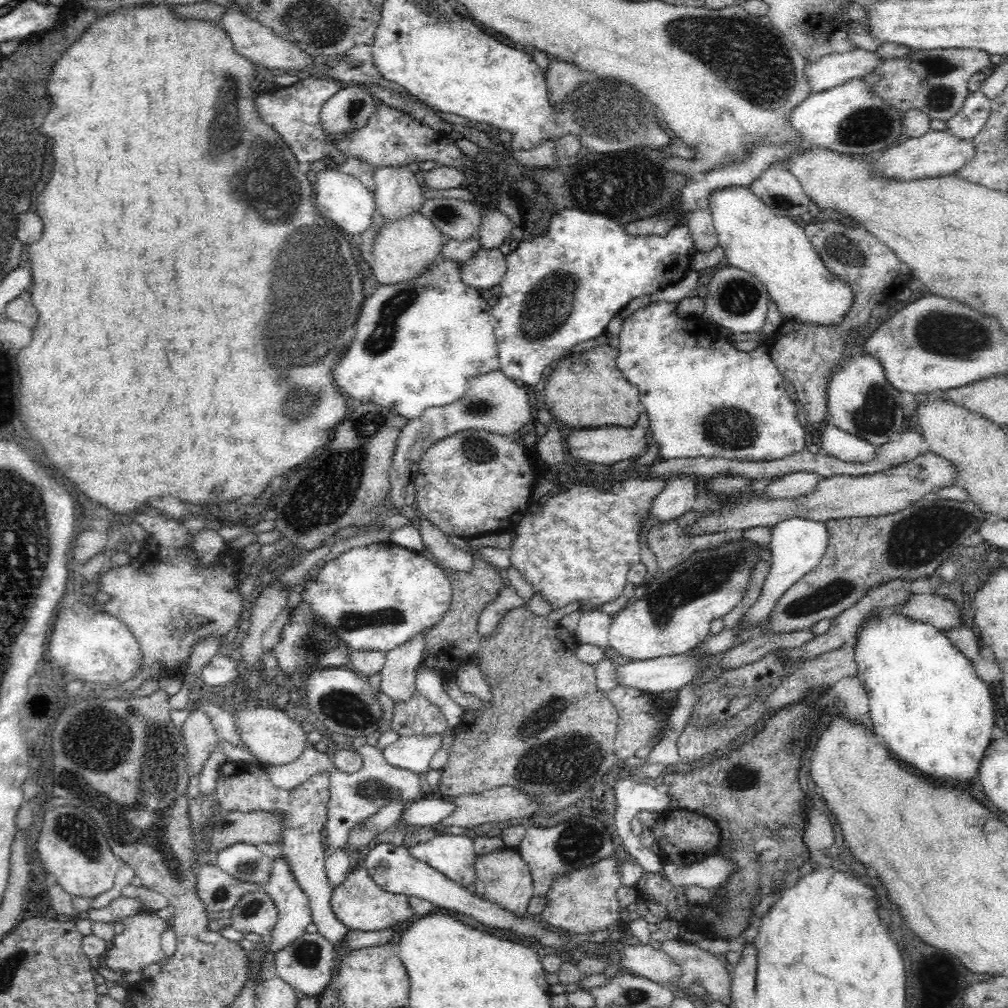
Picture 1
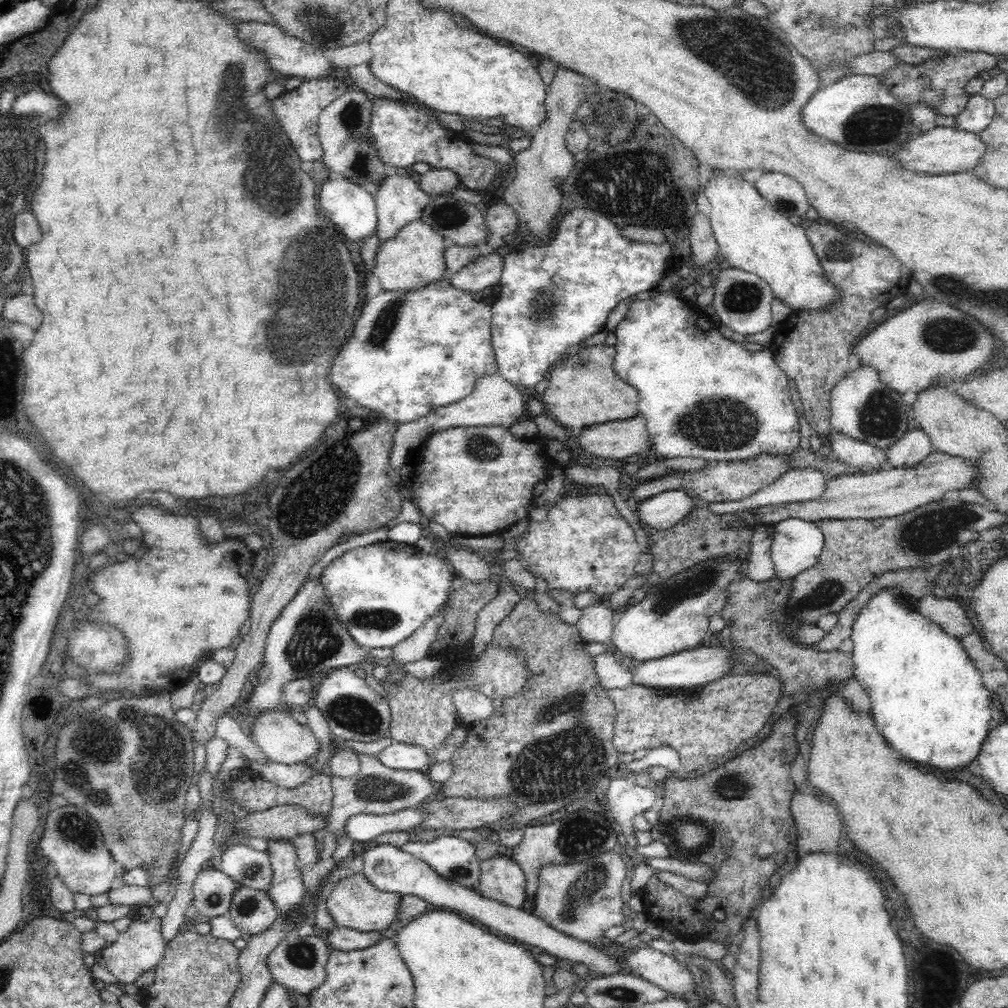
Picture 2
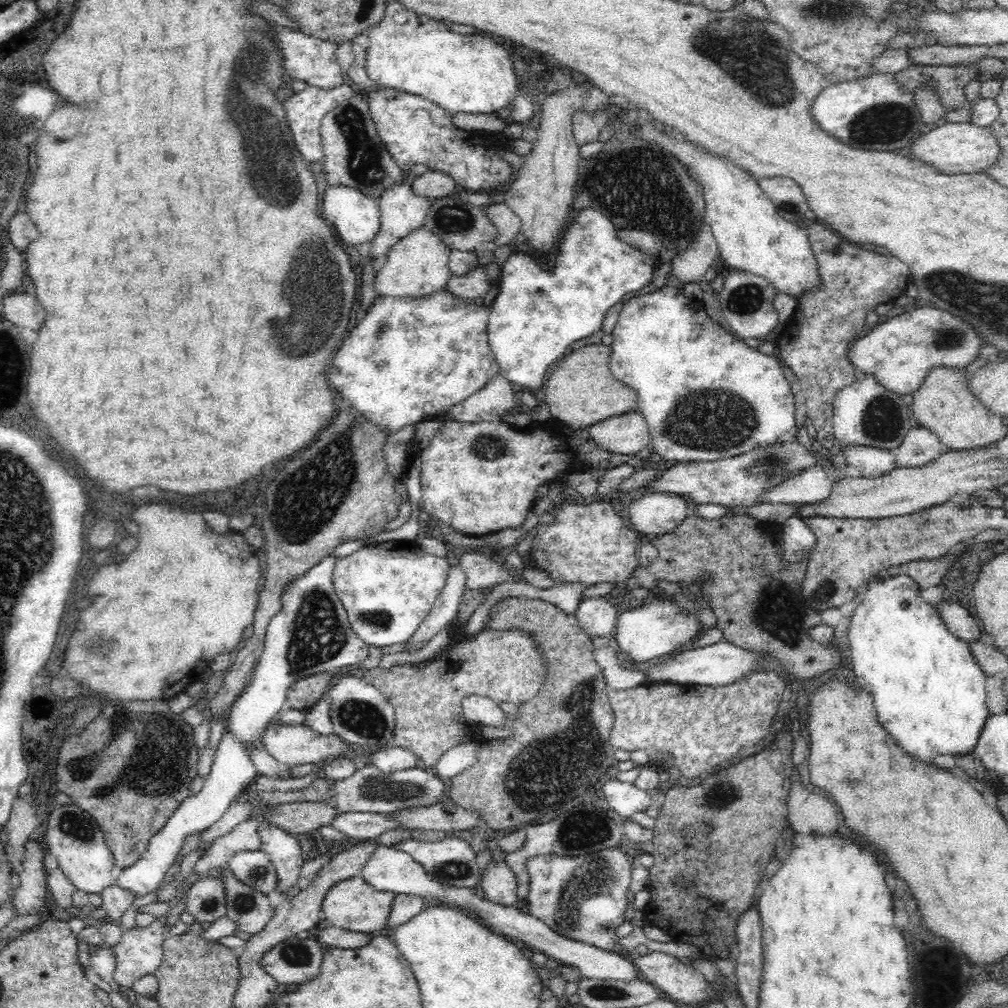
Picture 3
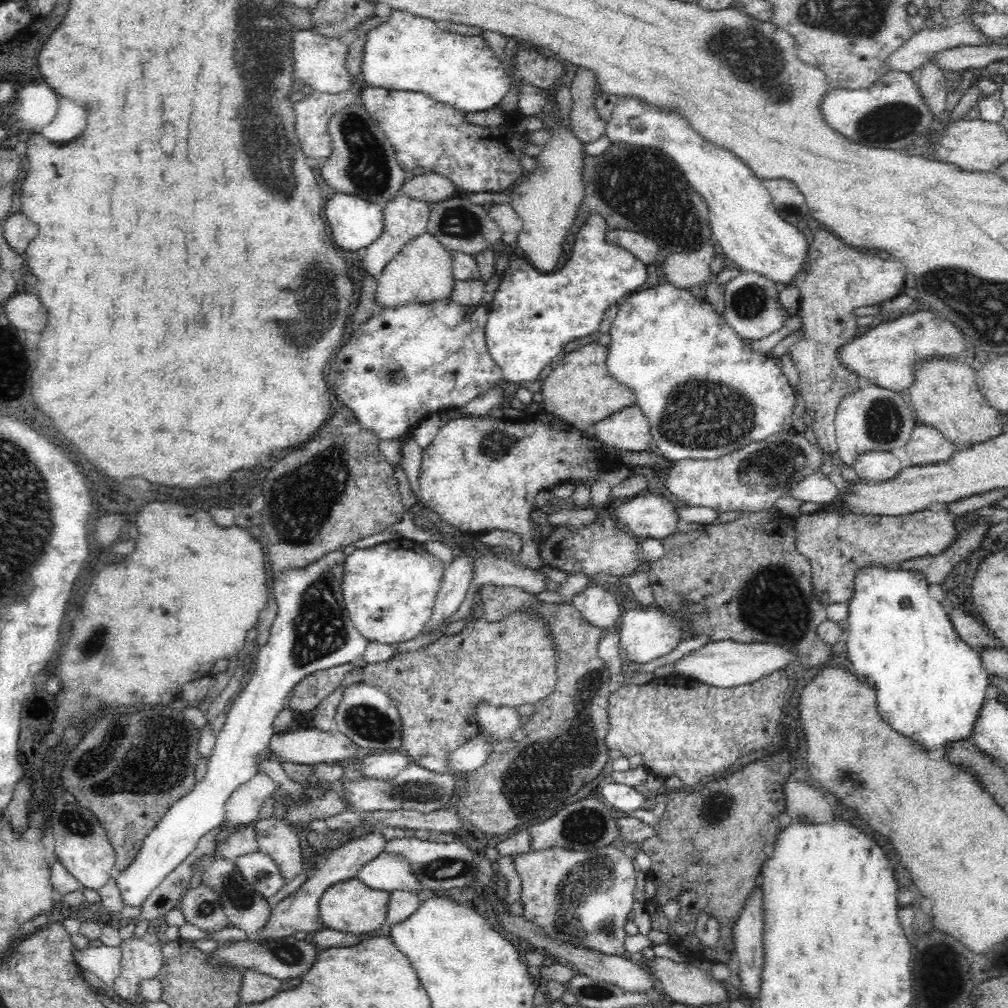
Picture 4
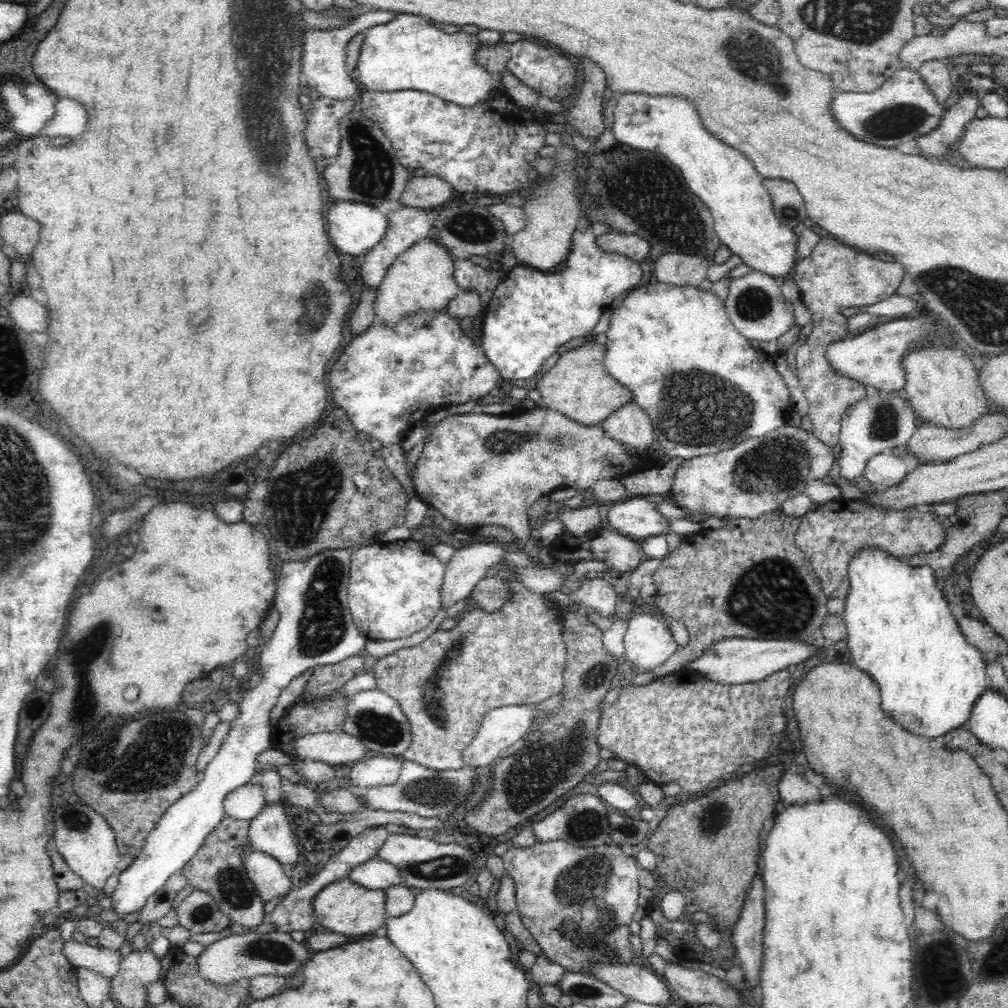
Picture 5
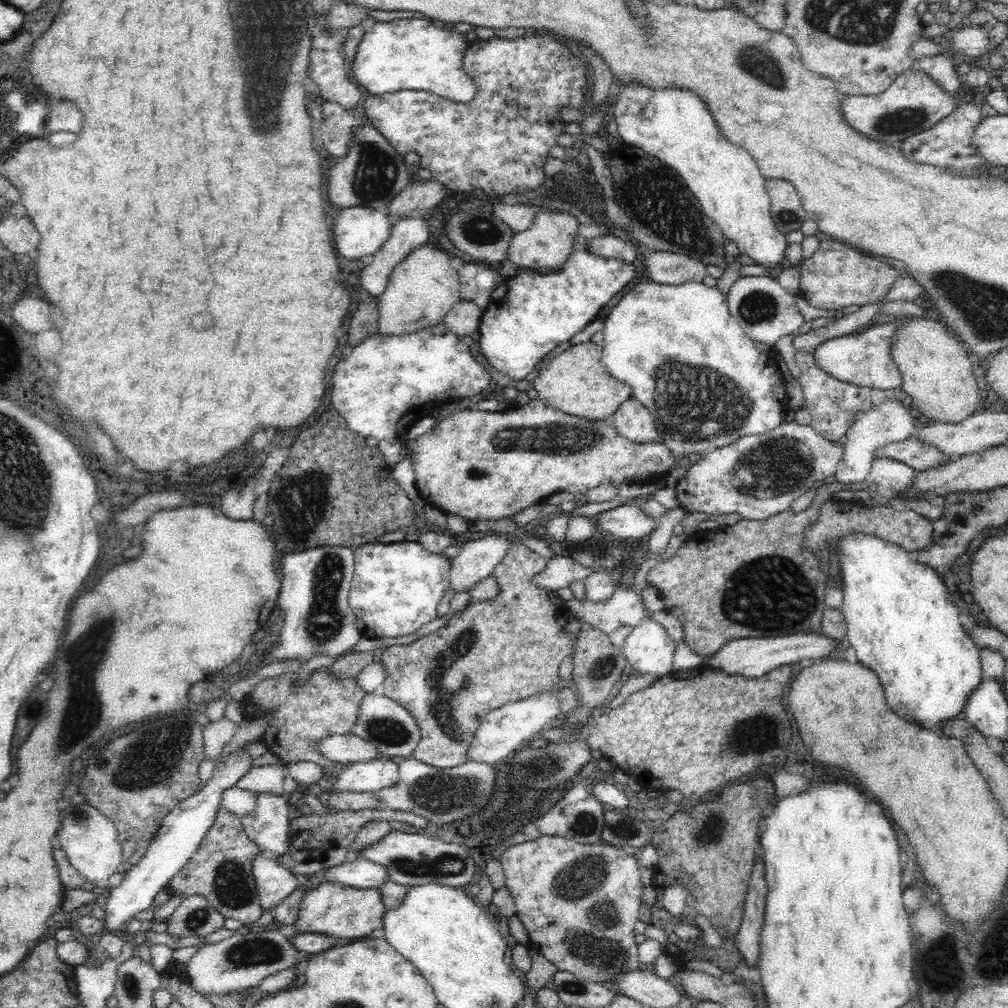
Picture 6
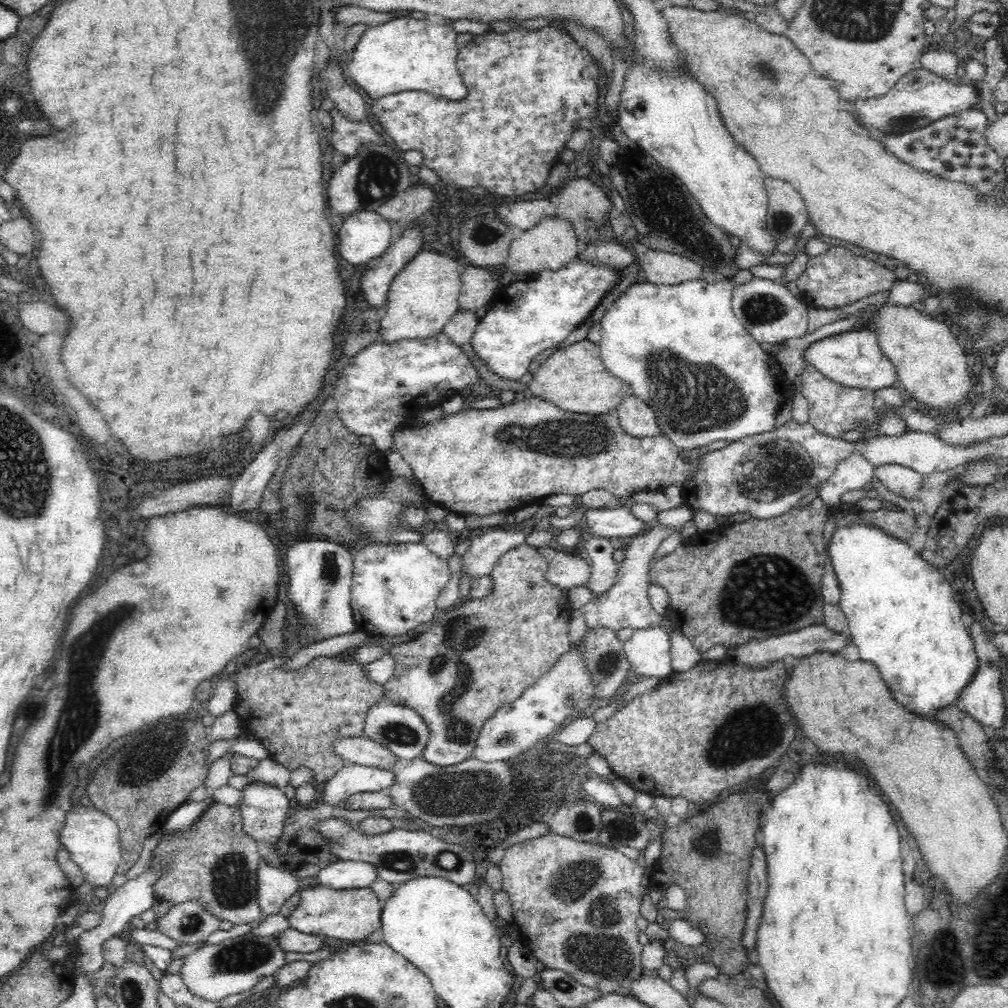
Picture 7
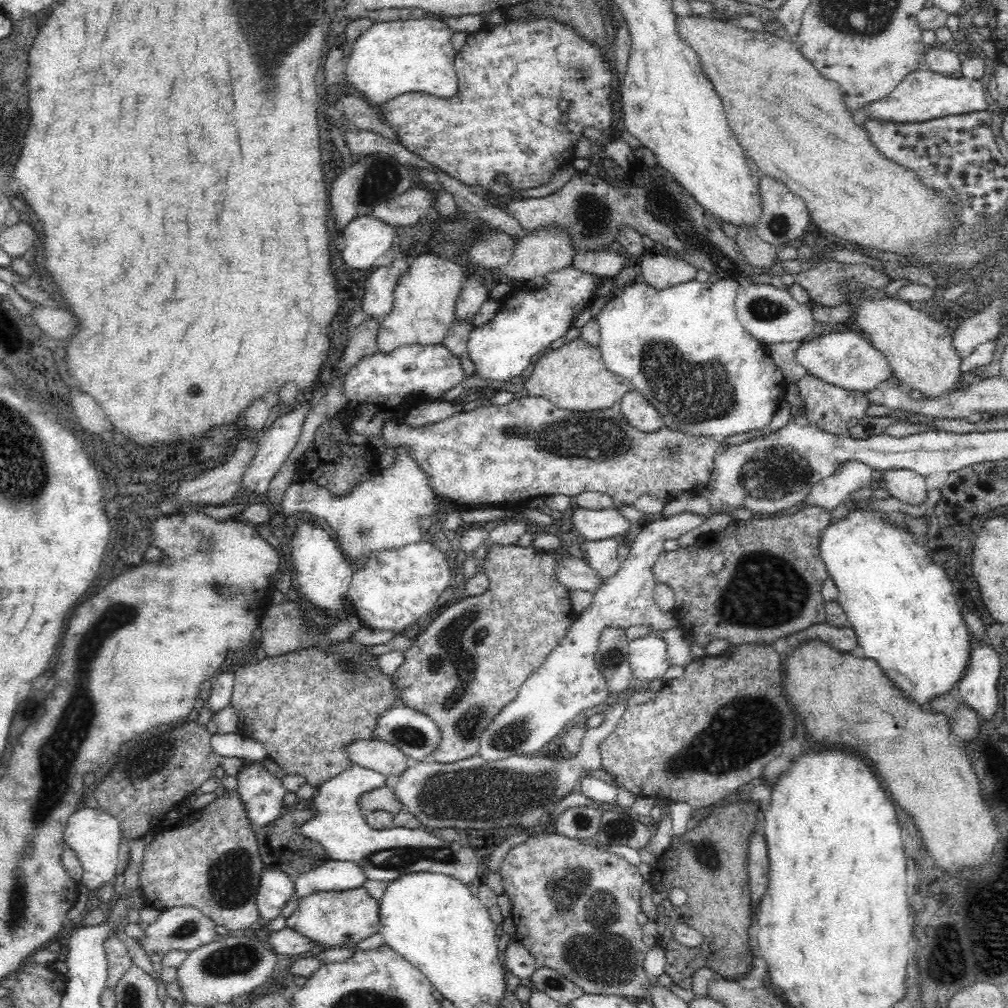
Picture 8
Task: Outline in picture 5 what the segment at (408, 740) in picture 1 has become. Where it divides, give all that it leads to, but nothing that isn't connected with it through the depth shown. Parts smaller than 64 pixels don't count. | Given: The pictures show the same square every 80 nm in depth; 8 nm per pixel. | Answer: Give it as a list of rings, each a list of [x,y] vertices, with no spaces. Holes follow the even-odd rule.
[[[372,754],[362,761],[355,762],[342,772],[348,774],[350,783],[356,791],[363,791],[377,786],[396,784],[401,772],[400,757]]]

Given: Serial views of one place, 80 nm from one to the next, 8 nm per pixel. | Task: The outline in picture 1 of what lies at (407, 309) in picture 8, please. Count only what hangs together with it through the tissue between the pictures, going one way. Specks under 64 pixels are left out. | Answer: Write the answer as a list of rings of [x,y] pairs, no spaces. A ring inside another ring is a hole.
[[[418,211],[407,217],[398,218],[397,221],[386,223],[386,226],[382,226],[378,232],[374,252],[371,254],[374,259],[370,266],[374,276],[378,278],[378,284],[394,286],[394,283],[401,283],[425,273],[440,257],[445,240],[433,222],[418,214]]]

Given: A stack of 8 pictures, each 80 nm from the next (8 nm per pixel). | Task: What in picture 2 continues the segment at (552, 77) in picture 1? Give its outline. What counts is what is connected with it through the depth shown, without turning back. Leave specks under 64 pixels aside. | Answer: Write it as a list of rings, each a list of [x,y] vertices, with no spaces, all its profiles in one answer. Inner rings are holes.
[[[560,67],[552,86],[547,88],[546,102],[543,102],[546,118],[535,129],[530,148],[514,154],[517,175],[512,184],[508,185],[508,190],[503,192],[503,200],[515,210],[520,231],[524,230],[528,235],[548,238],[563,212],[561,184],[569,177],[576,162],[575,156],[568,149],[566,135],[572,125],[573,114],[585,101],[586,94],[594,90],[594,86],[594,81]]]

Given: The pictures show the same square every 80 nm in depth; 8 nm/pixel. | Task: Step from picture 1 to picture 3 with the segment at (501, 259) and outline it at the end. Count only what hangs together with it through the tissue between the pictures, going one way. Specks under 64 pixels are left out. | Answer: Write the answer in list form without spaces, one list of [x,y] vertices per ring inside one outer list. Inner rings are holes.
[[[494,260],[494,263],[485,269],[476,267],[468,274],[450,277],[447,291],[454,296],[466,299],[466,301],[481,301],[484,295],[487,294],[489,287],[498,281],[500,273],[501,270]],[[488,278],[493,279],[493,283],[490,283]]]

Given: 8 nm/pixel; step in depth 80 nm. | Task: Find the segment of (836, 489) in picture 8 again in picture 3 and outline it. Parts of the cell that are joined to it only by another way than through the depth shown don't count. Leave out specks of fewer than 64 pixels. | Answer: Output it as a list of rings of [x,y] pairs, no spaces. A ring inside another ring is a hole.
[[[859,375],[856,380],[841,388],[833,402],[833,429],[835,430],[836,449],[843,450],[848,445],[871,446],[884,450],[894,450],[901,445],[912,429],[911,409],[900,393],[886,390],[878,384],[874,376]]]

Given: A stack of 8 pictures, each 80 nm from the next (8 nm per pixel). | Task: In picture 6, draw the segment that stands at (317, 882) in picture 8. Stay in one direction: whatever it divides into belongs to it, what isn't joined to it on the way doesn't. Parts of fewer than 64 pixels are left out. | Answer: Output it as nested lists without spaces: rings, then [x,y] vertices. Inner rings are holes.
[[[356,858],[353,861],[344,861],[342,864],[330,866],[321,873],[319,879],[338,883],[340,886],[368,889],[388,881],[388,875],[386,875],[386,867]]]

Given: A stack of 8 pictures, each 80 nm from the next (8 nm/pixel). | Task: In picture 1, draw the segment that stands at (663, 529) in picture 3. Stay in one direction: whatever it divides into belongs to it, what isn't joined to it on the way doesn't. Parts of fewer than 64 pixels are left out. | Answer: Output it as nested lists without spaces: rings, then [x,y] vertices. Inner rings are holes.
[[[674,475],[667,479],[666,484],[666,488],[653,501],[648,514],[660,524],[672,522],[692,511],[697,499],[698,480],[692,476]]]

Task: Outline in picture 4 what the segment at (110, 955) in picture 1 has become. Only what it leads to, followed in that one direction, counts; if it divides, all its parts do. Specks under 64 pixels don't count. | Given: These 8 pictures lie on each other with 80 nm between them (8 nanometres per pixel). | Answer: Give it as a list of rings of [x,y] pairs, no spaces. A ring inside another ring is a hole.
[[[150,930],[144,938],[121,942],[121,971],[109,989],[125,1002],[134,1002],[140,995],[140,984],[144,980],[154,980],[163,966],[162,950],[158,944],[156,930]]]

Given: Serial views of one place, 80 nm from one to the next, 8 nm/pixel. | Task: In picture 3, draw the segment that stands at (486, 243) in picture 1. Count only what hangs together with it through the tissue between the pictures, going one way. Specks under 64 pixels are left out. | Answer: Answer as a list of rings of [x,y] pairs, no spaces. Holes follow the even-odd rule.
[[[506,203],[489,205],[487,217],[494,223],[498,234],[495,242],[498,246],[509,245],[516,240],[521,232],[521,218]]]

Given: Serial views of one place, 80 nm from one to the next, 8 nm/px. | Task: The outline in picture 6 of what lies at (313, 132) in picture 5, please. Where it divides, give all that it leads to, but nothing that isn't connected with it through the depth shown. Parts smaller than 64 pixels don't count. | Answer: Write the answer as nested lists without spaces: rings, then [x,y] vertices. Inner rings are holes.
[[[326,101],[323,105],[323,119],[320,124],[319,136],[324,147],[333,157],[342,160],[347,155],[353,132],[366,125],[357,112],[344,111],[340,105]]]

